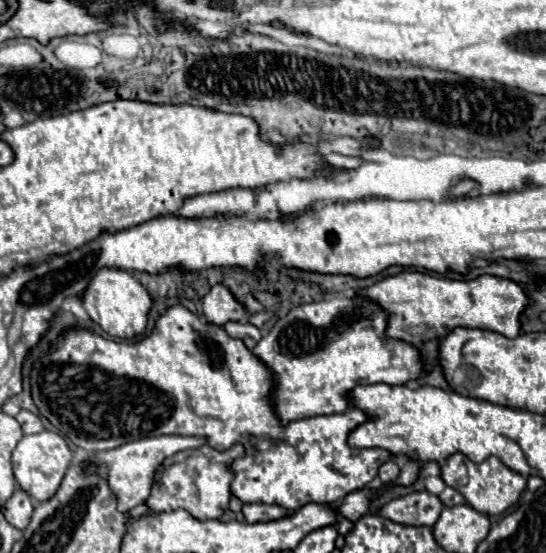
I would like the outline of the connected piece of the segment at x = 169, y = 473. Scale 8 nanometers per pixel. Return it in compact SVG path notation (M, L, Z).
M204 445L200 449L182 451L182 453L172 455L172 459L164 461L158 485L152 487L152 493L146 499L146 505L150 507L152 513L186 509L198 521L220 519L222 511L228 507L228 501L230 501L232 471L228 471L228 467L242 453L244 453L244 447L216 451L210 445Z

